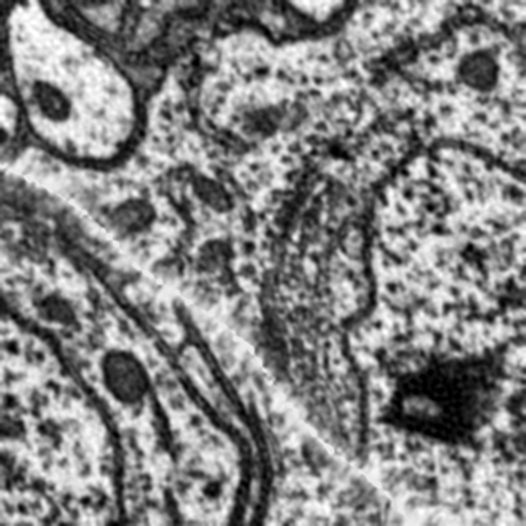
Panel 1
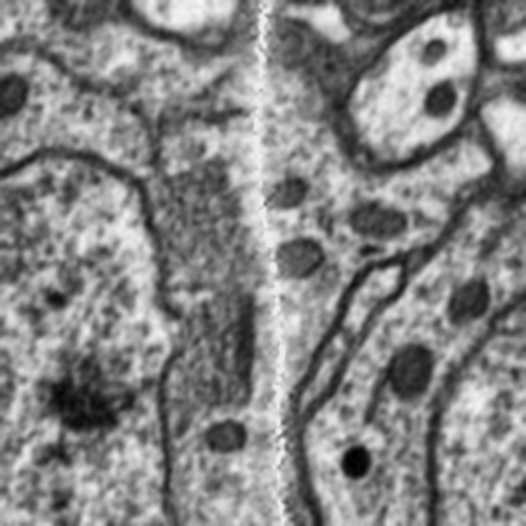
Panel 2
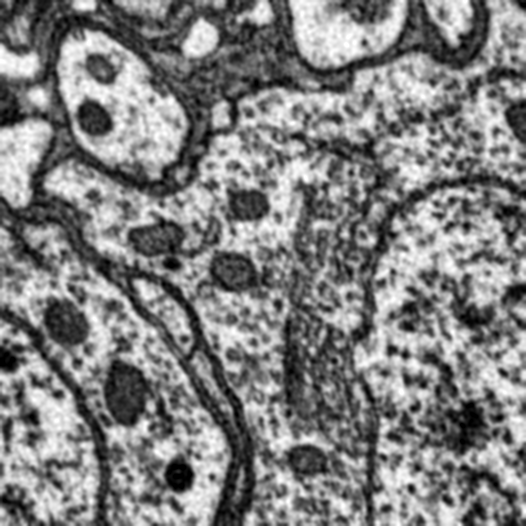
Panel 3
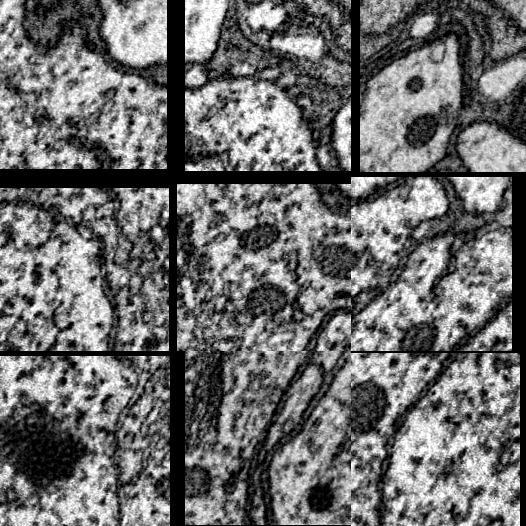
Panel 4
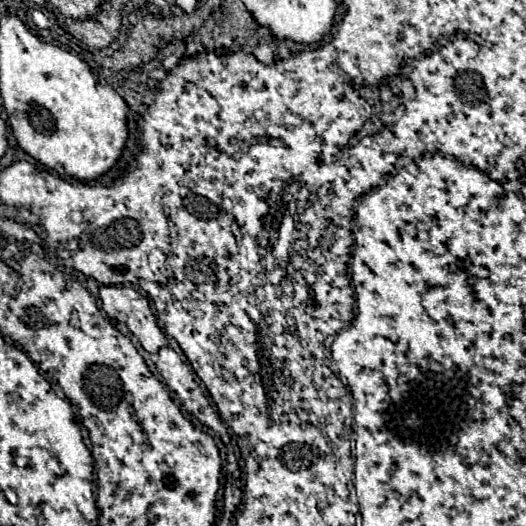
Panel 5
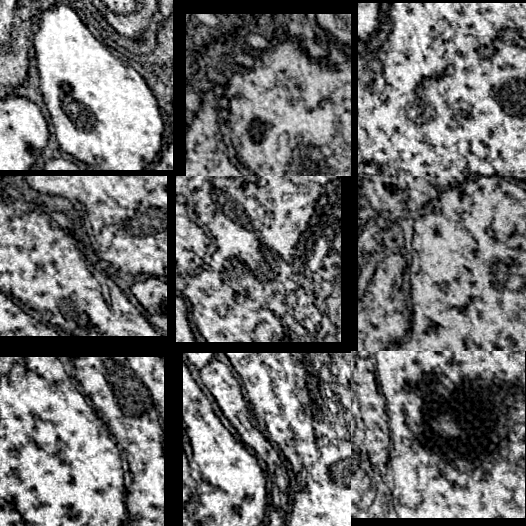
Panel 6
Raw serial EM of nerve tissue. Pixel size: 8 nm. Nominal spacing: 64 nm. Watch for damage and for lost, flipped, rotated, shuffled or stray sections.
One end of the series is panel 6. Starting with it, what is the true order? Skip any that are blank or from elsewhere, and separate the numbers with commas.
6, 1, 5, 4, 2, 3

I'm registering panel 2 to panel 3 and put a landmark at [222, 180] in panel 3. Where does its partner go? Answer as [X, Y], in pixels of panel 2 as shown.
[311, 167]

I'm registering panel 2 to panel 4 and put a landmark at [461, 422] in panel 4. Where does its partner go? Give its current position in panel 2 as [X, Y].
[506, 378]

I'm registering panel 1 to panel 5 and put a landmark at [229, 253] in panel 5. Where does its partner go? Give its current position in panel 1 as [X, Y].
[242, 241]

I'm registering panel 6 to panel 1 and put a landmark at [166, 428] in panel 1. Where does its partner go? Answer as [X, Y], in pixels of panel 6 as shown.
[191, 445]

